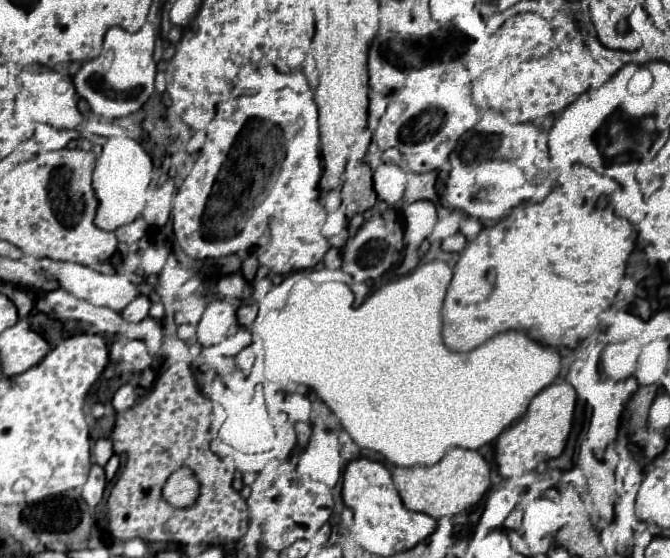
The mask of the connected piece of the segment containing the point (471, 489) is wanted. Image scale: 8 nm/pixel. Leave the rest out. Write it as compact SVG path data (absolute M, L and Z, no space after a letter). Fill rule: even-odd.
M455 447L433 467L391 467L391 475L403 505L411 511L427 513L435 519L463 513L479 503L491 487L491 471L493 467L479 451L463 447Z

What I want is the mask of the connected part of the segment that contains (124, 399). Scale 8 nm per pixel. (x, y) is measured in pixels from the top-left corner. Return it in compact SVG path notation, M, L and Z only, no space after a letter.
M125 383L121 389L115 391L111 405L113 405L115 411L127 411L127 409L133 407L137 401L139 401L139 395L137 395L135 385L133 385L133 383Z

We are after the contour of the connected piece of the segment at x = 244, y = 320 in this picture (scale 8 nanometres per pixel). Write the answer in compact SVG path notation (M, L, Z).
M257 303L239 305L239 307L237 307L237 319L239 319L239 323L241 323L243 327L249 327L255 317L257 317Z

